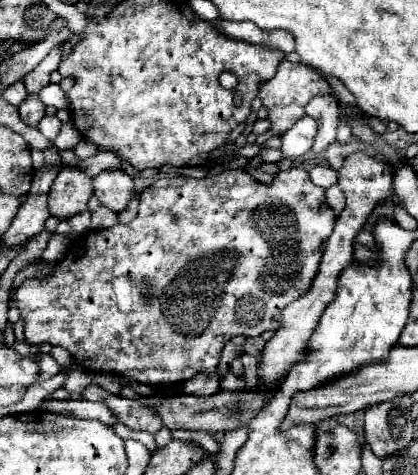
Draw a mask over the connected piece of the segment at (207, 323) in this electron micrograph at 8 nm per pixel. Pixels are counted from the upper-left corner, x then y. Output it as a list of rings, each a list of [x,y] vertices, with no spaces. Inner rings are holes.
[[[294,167],[288,171],[280,171],[274,175],[274,181],[270,185],[258,183],[242,169],[228,169],[214,177],[204,179],[192,179],[192,177],[174,177],[174,179],[158,179],[152,187],[144,189],[140,193],[140,205],[138,215],[130,225],[114,225],[104,231],[90,231],[82,235],[78,241],[72,243],[66,259],[56,267],[56,271],[46,279],[28,279],[18,287],[16,305],[20,309],[20,317],[26,321],[26,341],[30,345],[42,345],[50,343],[56,347],[66,349],[74,363],[90,373],[110,373],[116,377],[130,377],[138,383],[150,385],[150,387],[168,387],[168,385],[180,385],[188,379],[192,379],[198,373],[214,375],[218,369],[220,353],[224,345],[236,337],[258,337],[264,331],[278,331],[282,327],[280,311],[300,295],[306,295],[306,291],[312,287],[314,275],[318,273],[318,263],[322,259],[322,251],[326,245],[326,239],[330,237],[334,229],[336,215],[326,203],[326,189],[316,187],[306,169]],[[268,245],[270,245],[270,285],[264,279],[266,263],[268,263]]]

